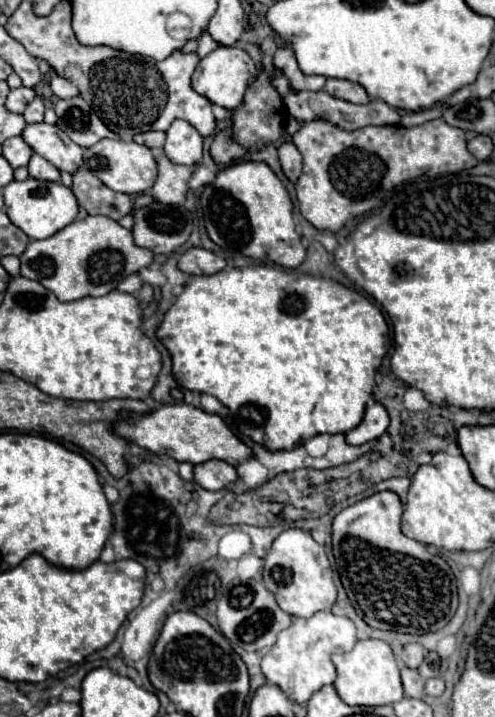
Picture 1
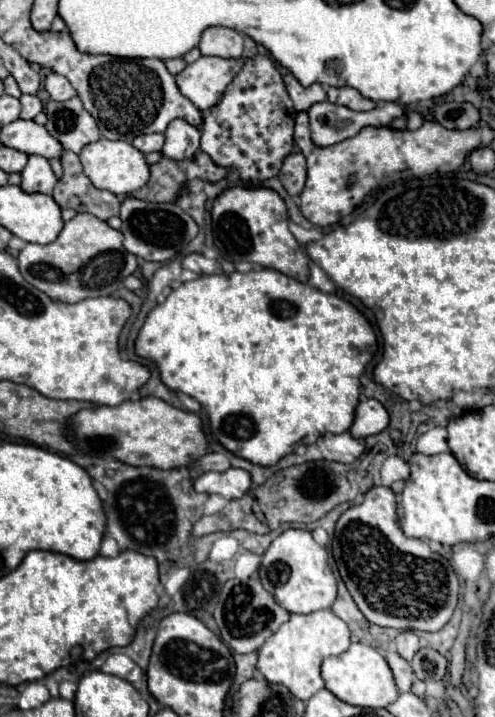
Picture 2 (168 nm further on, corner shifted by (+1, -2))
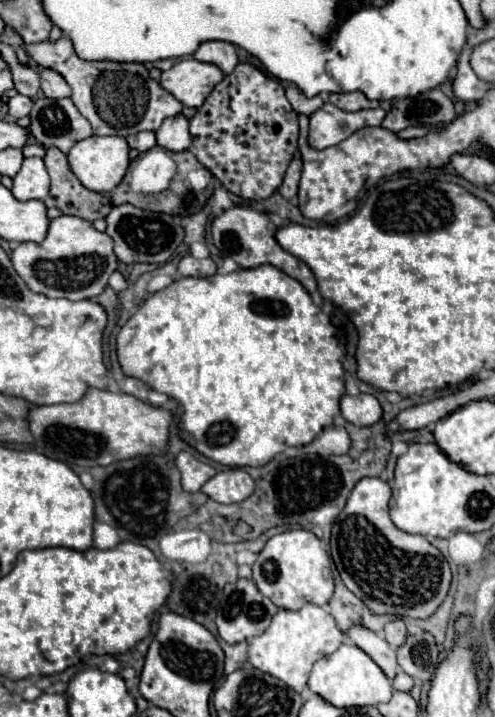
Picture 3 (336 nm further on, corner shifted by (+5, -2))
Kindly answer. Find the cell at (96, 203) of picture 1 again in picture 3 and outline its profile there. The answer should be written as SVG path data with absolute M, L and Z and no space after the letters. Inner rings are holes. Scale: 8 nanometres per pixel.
M48 148L44 156L44 164L52 180L50 194L44 200L48 208L58 208L62 214L78 216L88 222L108 216L112 208L110 198L98 192L86 190L78 182L78 178L70 172L64 152L60 152L58 148Z

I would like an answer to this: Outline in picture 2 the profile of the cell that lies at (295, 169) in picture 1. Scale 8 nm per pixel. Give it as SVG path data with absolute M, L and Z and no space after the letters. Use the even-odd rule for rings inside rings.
M300 152L288 154L284 158L280 172L278 172L278 178L282 180L282 184L290 196L298 196L304 188L304 182L306 182L306 160L304 160L304 156Z

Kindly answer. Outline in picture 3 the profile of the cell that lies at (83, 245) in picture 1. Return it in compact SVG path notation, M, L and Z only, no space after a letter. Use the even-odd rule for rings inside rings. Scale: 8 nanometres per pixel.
M58 216L50 220L48 234L40 244L22 242L12 250L12 264L32 292L48 298L84 300L98 296L108 286L110 274L118 266L112 246L114 242L110 236L106 236L106 232L98 232L88 220L76 216Z

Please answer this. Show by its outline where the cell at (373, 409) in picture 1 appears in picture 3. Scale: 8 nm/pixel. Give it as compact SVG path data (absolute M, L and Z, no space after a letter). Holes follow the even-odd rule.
M358 394L340 398L342 416L356 426L372 426L382 418L382 406L372 394Z

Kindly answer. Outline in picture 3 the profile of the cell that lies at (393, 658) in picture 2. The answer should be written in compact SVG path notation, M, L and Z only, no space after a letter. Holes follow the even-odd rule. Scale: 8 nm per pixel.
M350 626L344 636L356 644L360 650L364 650L380 668L382 672L394 680L396 676L396 668L398 668L398 662L396 662L396 650L382 638L382 634L376 634L364 626Z

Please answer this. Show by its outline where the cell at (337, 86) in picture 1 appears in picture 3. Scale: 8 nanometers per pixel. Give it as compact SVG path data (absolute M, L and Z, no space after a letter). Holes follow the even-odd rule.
M346 92L346 94L330 94L330 102L346 112L366 110L366 108L378 108L380 102L368 100L362 92Z

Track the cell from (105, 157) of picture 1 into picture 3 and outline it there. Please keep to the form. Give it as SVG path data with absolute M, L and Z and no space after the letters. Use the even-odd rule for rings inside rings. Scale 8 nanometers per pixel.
M90 136L70 148L68 164L84 188L92 192L112 192L126 174L126 168L130 164L128 152L130 148L120 136Z

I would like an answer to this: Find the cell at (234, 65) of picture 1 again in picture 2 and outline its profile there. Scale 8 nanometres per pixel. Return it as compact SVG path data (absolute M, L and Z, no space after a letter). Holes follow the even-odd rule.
M200 56L194 64L188 64L178 76L180 92L200 110L214 108L226 86L242 70L238 58L220 58L220 56Z

